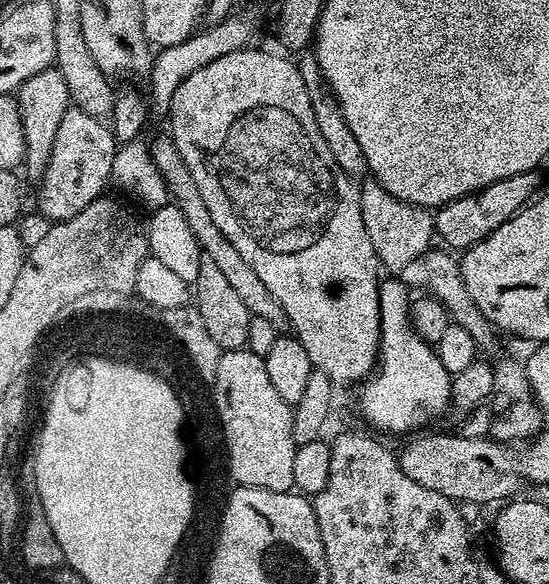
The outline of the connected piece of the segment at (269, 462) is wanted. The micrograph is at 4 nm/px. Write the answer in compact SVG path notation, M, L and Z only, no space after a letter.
M248 349L222 351L211 391L212 406L219 408L228 427L235 481L242 487L293 491L298 448L293 432L293 409L271 385L264 358Z

